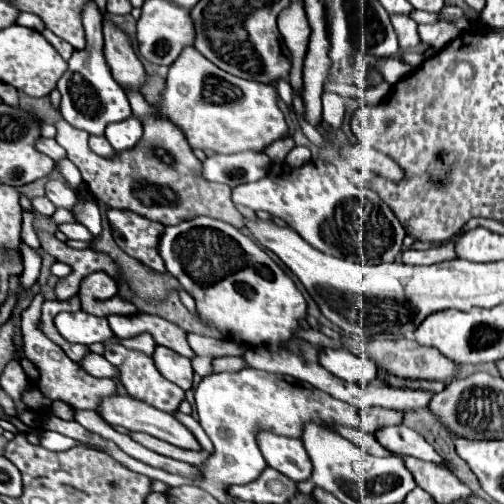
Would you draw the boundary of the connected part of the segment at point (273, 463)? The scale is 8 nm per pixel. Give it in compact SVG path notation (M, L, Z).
M264 429L264 431L258 431L256 441L258 441L258 447L268 467L280 471L294 483L310 479L312 465L310 465L310 457L300 439L276 435Z

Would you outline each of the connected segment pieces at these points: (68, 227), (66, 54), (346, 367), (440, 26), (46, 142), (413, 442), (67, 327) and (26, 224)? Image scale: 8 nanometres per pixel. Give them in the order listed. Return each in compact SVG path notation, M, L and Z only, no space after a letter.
M62 223L62 225L58 225L58 231L62 231L68 239L76 239L76 241L90 241L92 239L90 231L80 223Z
M44 29L44 31L42 31L42 35L44 35L44 37L46 37L46 41L48 41L48 43L50 43L50 45L52 45L60 55L62 55L62 59L64 59L64 61L68 61L68 59L70 59L70 55L72 55L72 51L74 51L74 47L72 47L70 43L62 41L60 37L56 37L50 29Z
M330 347L322 349L320 365L324 369L328 369L332 375L336 375L344 381L358 383L358 385L372 383L378 375L374 361L370 361L368 357L358 357L346 349L330 349Z
M441 21L432 25L418 25L418 35L422 37L422 43L428 43L434 49L442 49L454 41L460 32L452 23Z
M40 137L40 139L38 139L38 143L36 143L36 149L38 149L40 153L44 153L44 155L52 157L54 161L58 161L58 159L66 157L66 151L64 151L64 149L54 141L54 139L44 139L44 137Z
M388 425L378 429L378 433L374 433L376 441L398 455L412 455L424 461L434 461L434 463L442 463L442 457L432 449L430 443L424 441L422 435L418 435L416 431L408 429L406 425Z
M84 311L60 313L56 317L56 329L66 341L80 343L80 345L102 343L114 337L106 317L94 317Z
M23 211L20 238L29 247L38 249L40 247L40 242L39 240L35 240L35 233L33 228L34 218L34 212Z

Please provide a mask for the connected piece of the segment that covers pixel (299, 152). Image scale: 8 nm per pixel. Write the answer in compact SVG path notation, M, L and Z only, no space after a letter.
M294 147L288 155L286 155L286 163L290 167L300 167L304 163L310 161L310 149L308 147Z

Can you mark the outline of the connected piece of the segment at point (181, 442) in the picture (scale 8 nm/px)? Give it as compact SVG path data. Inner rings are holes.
M114 395L114 397L104 397L100 403L98 403L98 409L96 409L104 421L112 427L124 427L128 431L144 431L156 439L162 439L170 445L176 445L180 449L190 449L190 451L198 451L202 449L200 443L196 441L196 437L192 435L190 429L186 429L174 415L170 413L164 413L164 411L158 411L154 409L152 405L146 405L134 397L128 397L128 395Z

